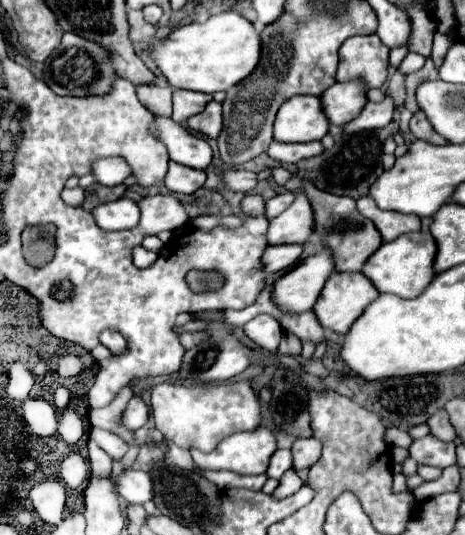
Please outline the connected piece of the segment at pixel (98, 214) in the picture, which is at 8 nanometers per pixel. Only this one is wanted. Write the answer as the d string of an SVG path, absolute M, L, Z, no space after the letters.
M119 198L115 202L99 204L93 208L93 218L99 228L113 232L113 230L129 230L135 228L139 222L139 208L131 198Z

